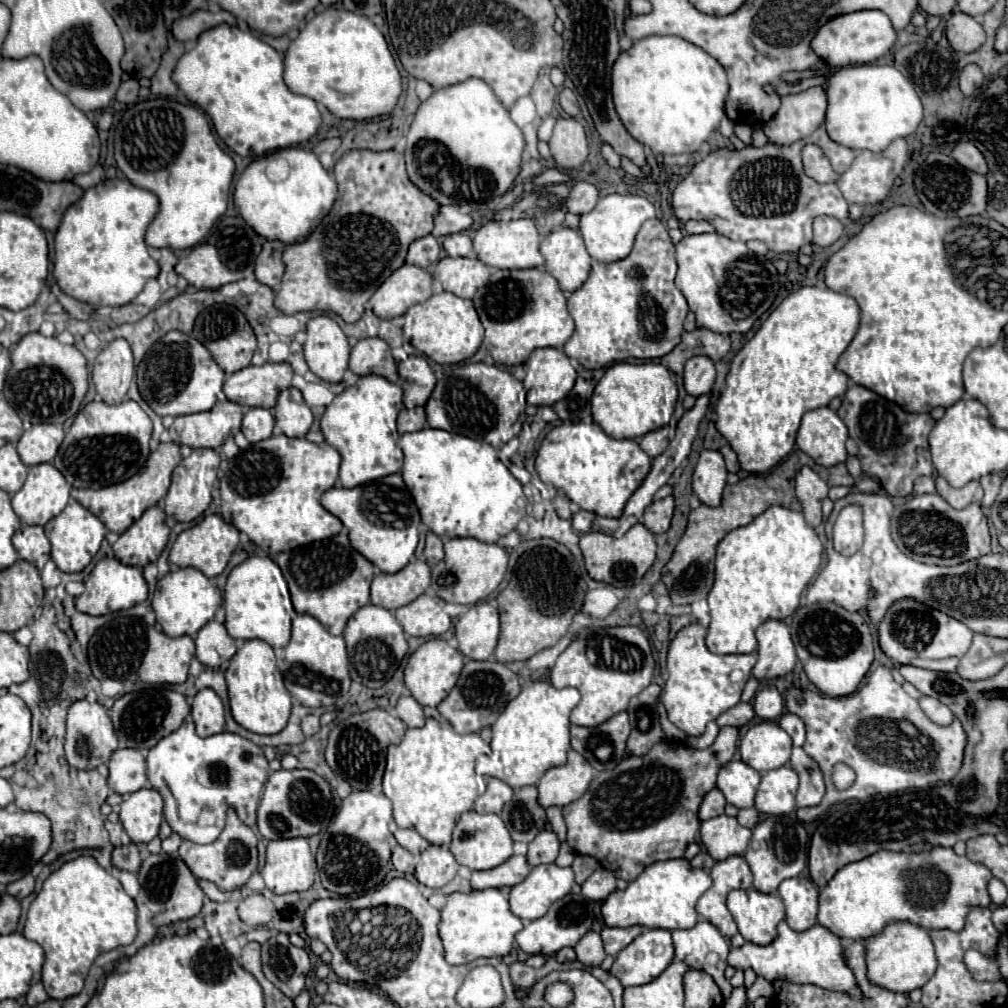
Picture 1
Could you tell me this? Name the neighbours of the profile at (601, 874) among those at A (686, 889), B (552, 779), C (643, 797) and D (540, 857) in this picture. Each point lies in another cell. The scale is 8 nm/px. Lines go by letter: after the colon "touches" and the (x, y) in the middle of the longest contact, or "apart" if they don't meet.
A: touches (608, 895)
B: apart
C: touches (609, 870)
D: apart

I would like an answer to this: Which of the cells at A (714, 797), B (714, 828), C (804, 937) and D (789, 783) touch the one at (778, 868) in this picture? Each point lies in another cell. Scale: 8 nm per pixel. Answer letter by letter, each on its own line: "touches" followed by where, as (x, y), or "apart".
A: apart
B: touches (748, 842)
C: apart
D: touches (779, 814)

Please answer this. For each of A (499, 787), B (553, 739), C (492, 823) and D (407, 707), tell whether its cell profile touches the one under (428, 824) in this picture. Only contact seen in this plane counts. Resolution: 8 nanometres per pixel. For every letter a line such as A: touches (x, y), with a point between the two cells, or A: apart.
A: touches (476, 799)
B: touches (498, 758)
C: touches (456, 824)
D: touches (419, 727)

